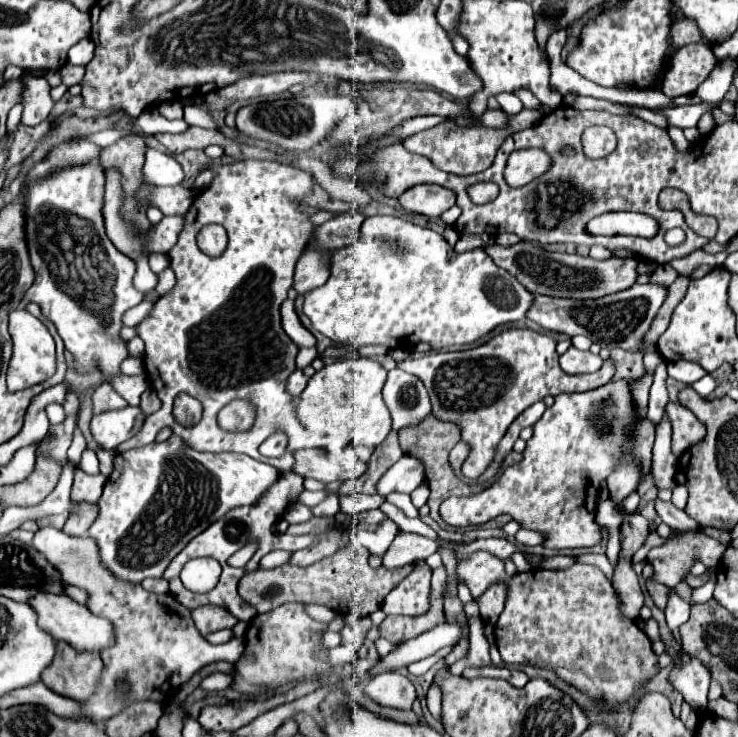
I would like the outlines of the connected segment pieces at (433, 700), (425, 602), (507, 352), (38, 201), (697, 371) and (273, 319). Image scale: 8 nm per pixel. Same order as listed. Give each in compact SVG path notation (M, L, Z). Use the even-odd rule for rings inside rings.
M432 684L432 688L428 690L428 696L426 698L428 698L428 710L432 712L434 718L440 720L440 698L442 698L440 686L438 684Z
M416 562L414 572L406 576L384 600L384 614L392 616L422 616L430 610L430 576L432 570L426 562Z
M508 328L492 336L486 344L460 352L430 352L422 358L406 358L398 368L418 376L432 400L432 414L462 428L462 440L470 444L470 456L462 466L466 478L478 478L494 460L496 444L512 420L544 396L562 392L588 392L610 382L614 366L604 360L602 370L594 374L570 376L558 366L556 340L530 328Z
M98 162L66 168L28 188L26 240L36 280L24 296L24 304L36 302L56 326L66 350L76 358L78 372L98 368L114 378L120 374L120 362L128 356L126 344L118 338L122 314L142 302L144 294L132 286L134 260L118 252L108 238L98 238L104 234L104 224L98 224L104 222L100 208L104 172L100 168ZM82 192L92 194L92 204L86 208Z
M678 360L676 364L668 364L668 376L680 380L682 384L692 386L696 380L706 376L706 372L704 372L704 368L700 368L700 364Z
M240 160L230 166L206 162L202 168L212 170L216 176L210 182L210 186L204 188L194 198L190 210L184 214L184 228L178 236L178 242L174 244L172 252L168 252L170 268L176 274L176 284L168 294L158 298L156 308L152 308L152 314L148 314L136 326L136 334L146 344L144 366L148 372L148 380L152 382L152 388L162 400L162 408L152 416L146 416L142 428L136 432L138 436L132 436L132 440L126 440L124 444L120 444L120 448L98 450L100 472L106 476L112 472L112 458L114 454L118 454L118 450L124 452L130 448L152 444L156 440L156 434L164 426L170 426L176 436L180 436L190 448L198 452L240 452L260 462L266 462L278 468L280 472L290 472L294 466L294 456L292 456L294 450L308 446L310 432L296 420L296 408L294 408L296 398L286 390L288 376L296 370L298 348L296 344L292 344L292 340L282 328L280 304L286 300L286 294L292 288L294 266L300 254L304 252L304 246L314 230L314 226L310 224L310 216L302 214L296 208L300 204L300 196L312 190L312 178L308 172L300 168L286 166L272 160ZM208 222L220 224L228 232L228 246L224 254L218 258L210 258L202 254L196 246L196 234L200 232L202 224ZM182 392L186 392L188 396L196 398L202 404L202 418L198 424L190 428L178 424L172 414L174 398ZM232 400L248 400L254 406L256 420L250 430L228 432L218 426L216 422L218 412ZM276 428L280 428L288 436L288 446L280 458L266 458L258 452L258 446Z

